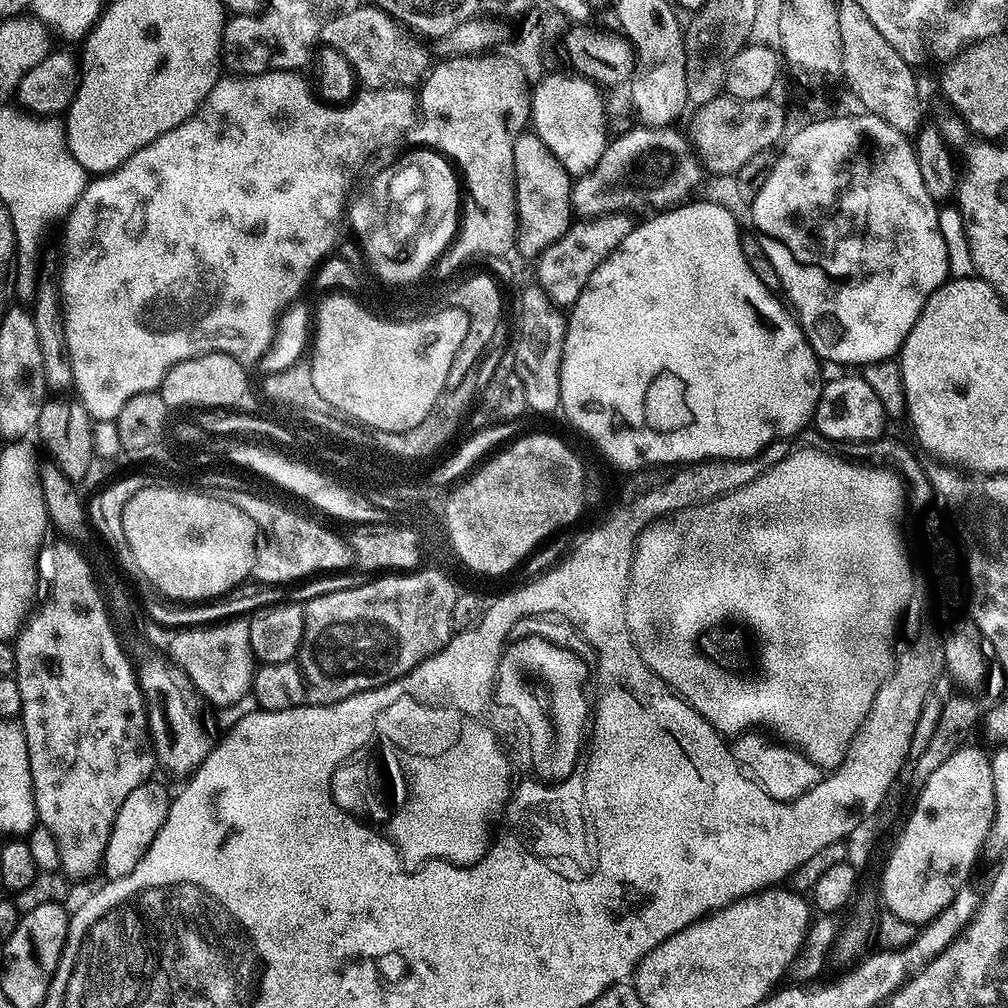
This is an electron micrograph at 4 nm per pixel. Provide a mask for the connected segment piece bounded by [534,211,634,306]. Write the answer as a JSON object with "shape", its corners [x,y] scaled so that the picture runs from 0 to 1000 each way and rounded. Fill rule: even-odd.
{"shape":[[[615,209],[568,221],[563,230],[554,236],[554,240],[547,242],[534,255],[530,262],[531,277],[554,304],[566,304],[573,292],[577,292],[585,272],[589,272],[589,268],[593,268],[593,264],[597,264],[597,260],[601,260],[609,248],[613,248],[617,236],[621,236],[621,232],[625,232],[629,225],[629,218],[625,215],[622,209]]]}

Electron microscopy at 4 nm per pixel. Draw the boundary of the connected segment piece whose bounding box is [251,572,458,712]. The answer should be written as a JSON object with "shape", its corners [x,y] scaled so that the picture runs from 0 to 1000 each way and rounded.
{"shape":[[[406,567],[404,569],[381,569],[378,575],[369,575],[366,579],[357,579],[354,583],[337,583],[334,587],[321,587],[318,591],[313,591],[310,596],[302,599],[302,632],[298,638],[298,646],[292,657],[284,659],[264,659],[255,662],[254,671],[250,674],[249,689],[253,690],[255,699],[263,706],[279,706],[282,702],[296,702],[299,698],[329,698],[339,692],[347,692],[356,687],[371,685],[380,679],[386,679],[392,675],[398,675],[415,660],[429,651],[435,645],[438,645],[444,640],[450,628],[448,626],[448,610],[450,609],[450,597],[454,590],[454,583],[448,580],[450,577],[447,570],[415,569]]]}

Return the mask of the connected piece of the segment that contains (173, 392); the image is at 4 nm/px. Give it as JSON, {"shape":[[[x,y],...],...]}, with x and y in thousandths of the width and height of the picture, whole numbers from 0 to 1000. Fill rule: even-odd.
{"shape":[[[209,349],[203,353],[193,353],[190,357],[183,357],[179,361],[173,362],[165,371],[165,375],[159,380],[158,390],[160,395],[165,399],[168,407],[175,405],[197,406],[229,406],[230,401],[234,401],[246,389],[246,373],[243,362],[230,353],[225,353],[219,349]]]}

